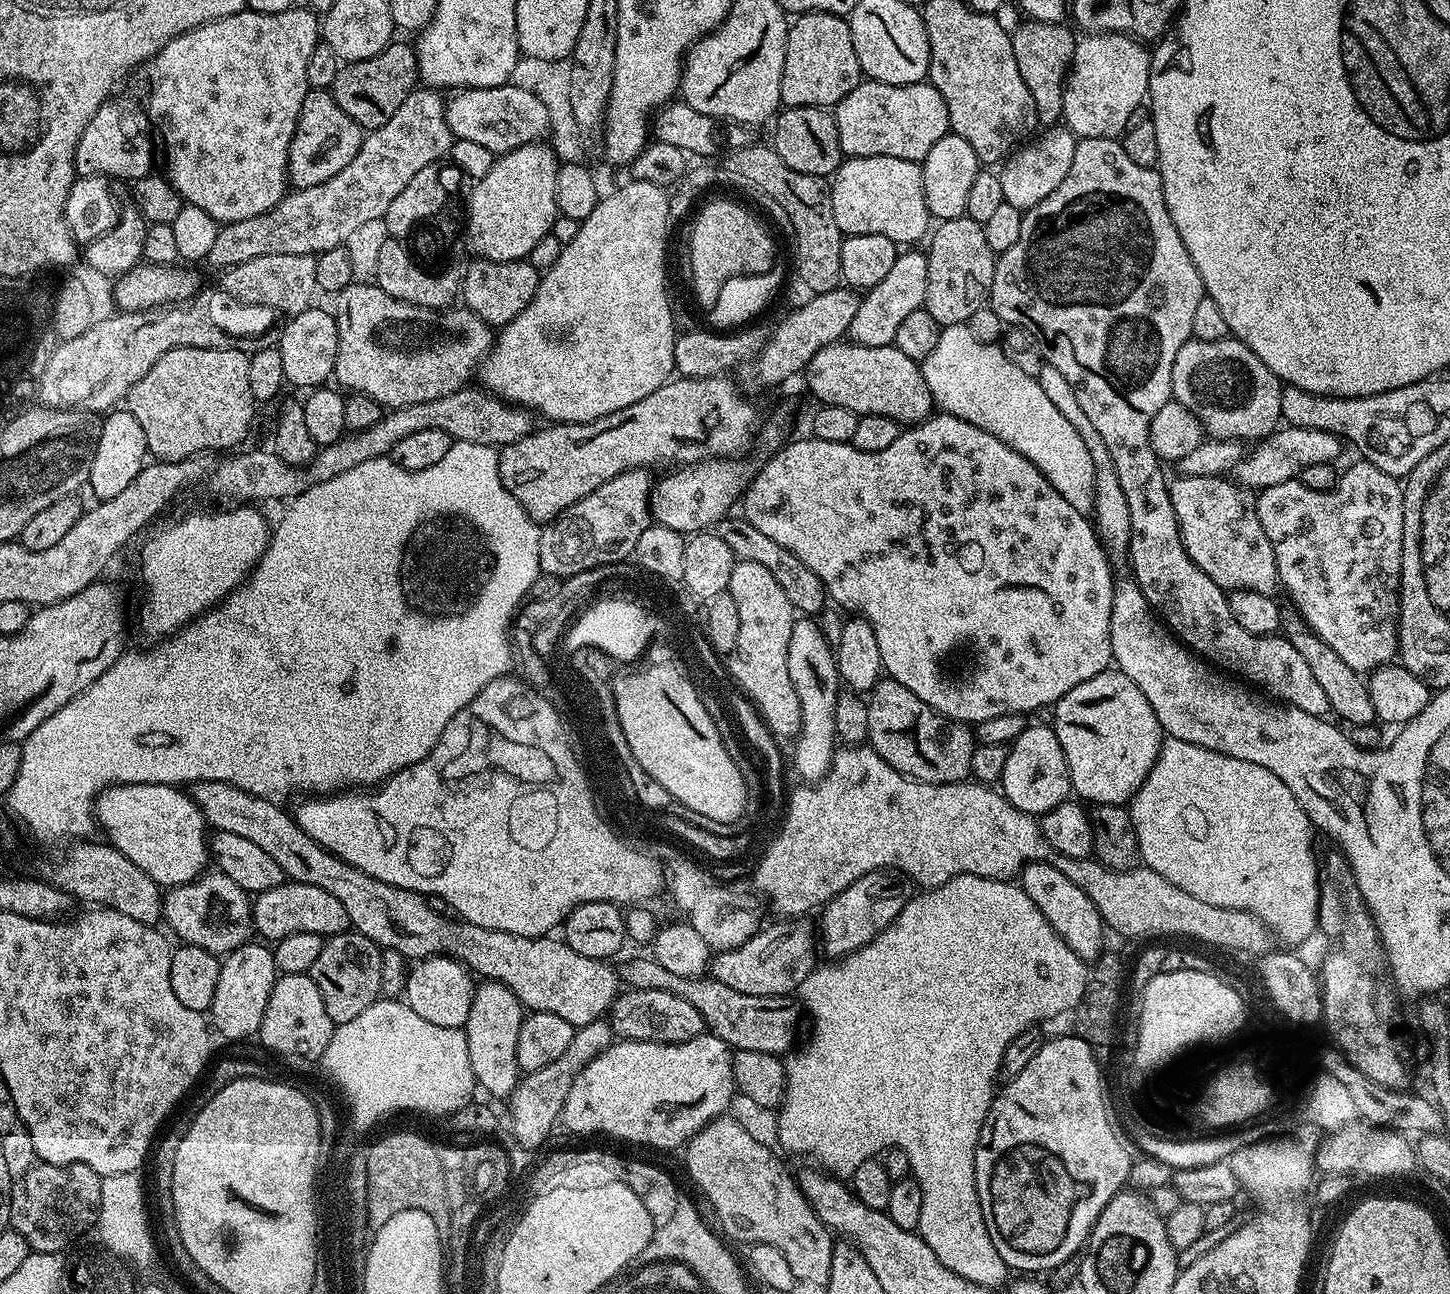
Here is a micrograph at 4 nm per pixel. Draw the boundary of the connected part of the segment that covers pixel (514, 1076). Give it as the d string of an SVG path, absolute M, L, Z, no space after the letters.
M484 980L475 985L469 1017L466 1018L463 1029L468 1039L470 1070L477 1085L481 1089L485 1088L492 1096L510 1097L522 1079L516 1051L525 1015L524 1005L505 984L500 984L497 980Z

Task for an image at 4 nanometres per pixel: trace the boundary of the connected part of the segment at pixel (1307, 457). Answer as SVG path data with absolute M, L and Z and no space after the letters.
M1281 426L1264 437L1255 445L1253 452L1245 451L1240 461L1237 462L1234 469L1234 479L1237 484L1249 490L1259 490L1261 488L1269 488L1270 486L1278 486L1278 482L1286 482L1287 480L1295 480L1299 477L1302 470L1306 470L1306 466L1315 466L1318 462L1323 464L1336 464L1340 456L1341 437L1336 436L1333 432L1326 430L1306 430L1305 428L1290 428Z

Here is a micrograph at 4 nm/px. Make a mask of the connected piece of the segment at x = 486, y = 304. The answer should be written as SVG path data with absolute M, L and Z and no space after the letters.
M473 259L473 264L462 272L462 304L482 322L499 330L509 324L526 306L530 306L530 298L534 298L534 290L538 290L541 273L527 260L514 262L494 262L493 260Z

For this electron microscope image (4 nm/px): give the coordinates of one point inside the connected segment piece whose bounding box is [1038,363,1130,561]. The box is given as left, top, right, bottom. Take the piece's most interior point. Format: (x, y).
(1112, 526)

